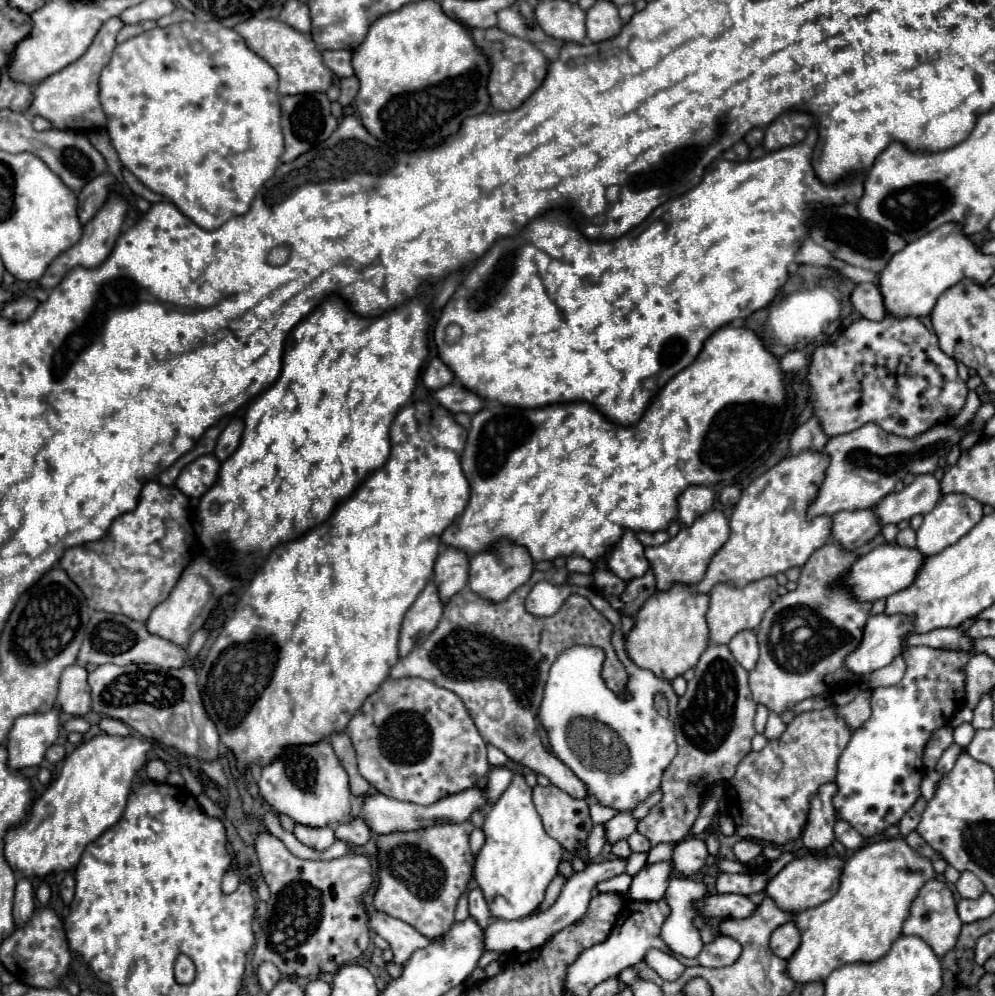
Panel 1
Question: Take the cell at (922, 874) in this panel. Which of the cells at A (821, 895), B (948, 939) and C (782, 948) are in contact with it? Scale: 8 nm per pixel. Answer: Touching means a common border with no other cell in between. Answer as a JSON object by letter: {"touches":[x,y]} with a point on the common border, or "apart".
{"A":{"touches":[831,896]},"B":{"touches":[913,902]},"C":{"touches":[800,939]}}

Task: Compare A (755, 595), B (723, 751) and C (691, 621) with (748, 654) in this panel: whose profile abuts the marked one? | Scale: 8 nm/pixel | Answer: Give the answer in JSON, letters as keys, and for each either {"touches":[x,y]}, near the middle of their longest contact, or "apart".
{"A":{"touches":[739,632]},"B":{"touches":[736,659]},"C":"apart"}

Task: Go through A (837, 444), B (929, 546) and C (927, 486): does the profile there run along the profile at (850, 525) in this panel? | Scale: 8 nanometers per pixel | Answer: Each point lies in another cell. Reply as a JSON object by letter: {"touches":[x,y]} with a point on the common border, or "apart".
{"A":{"touches":[852,509]},"B":"apart","C":{"touches":[877,516]}}

